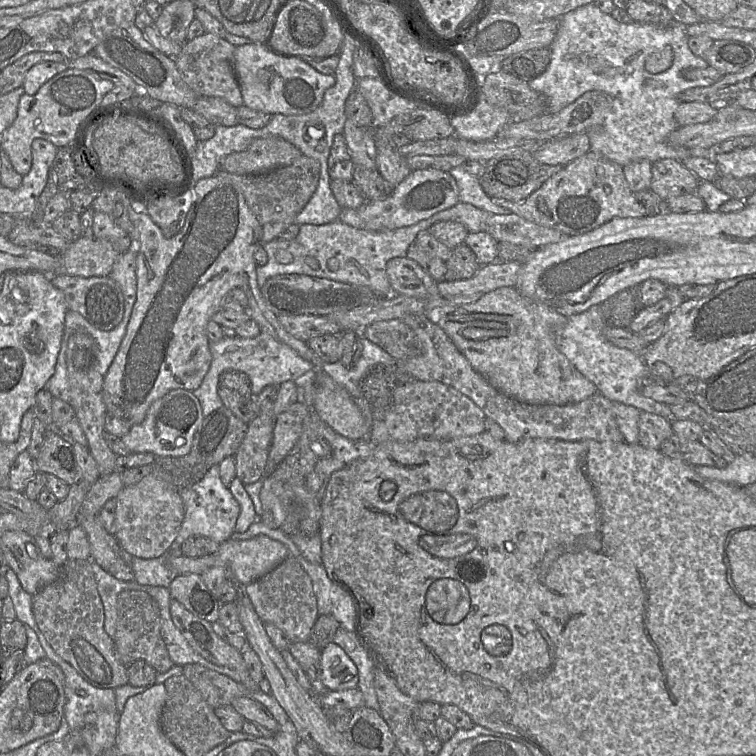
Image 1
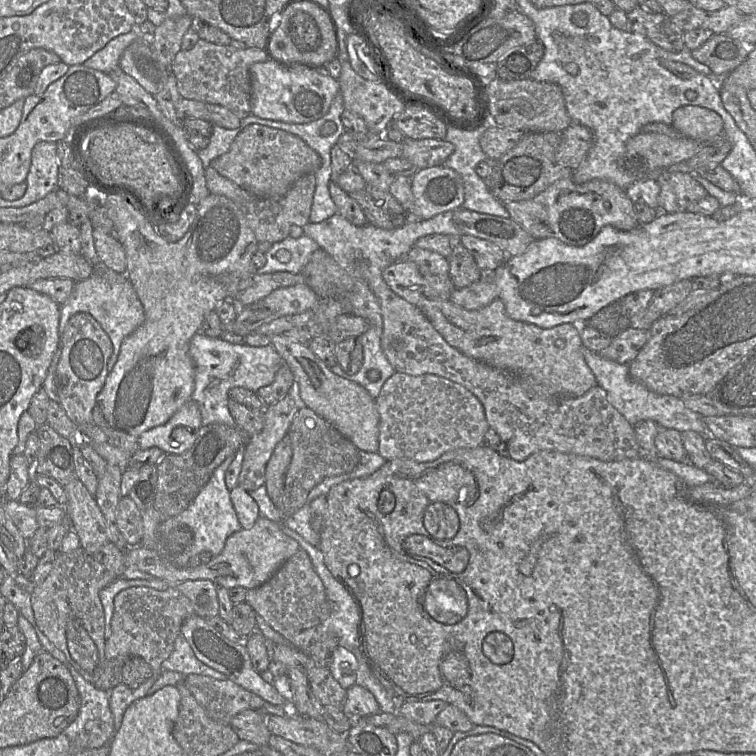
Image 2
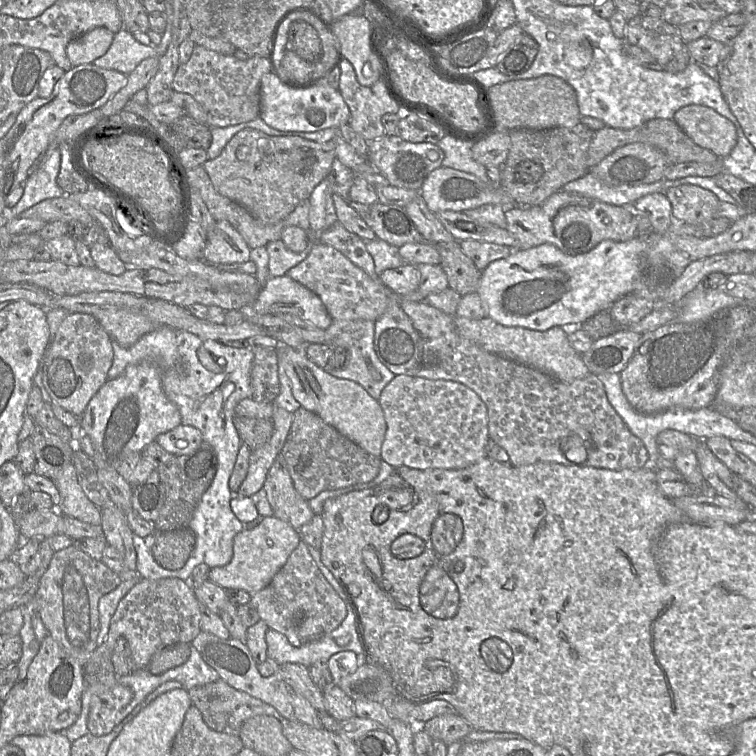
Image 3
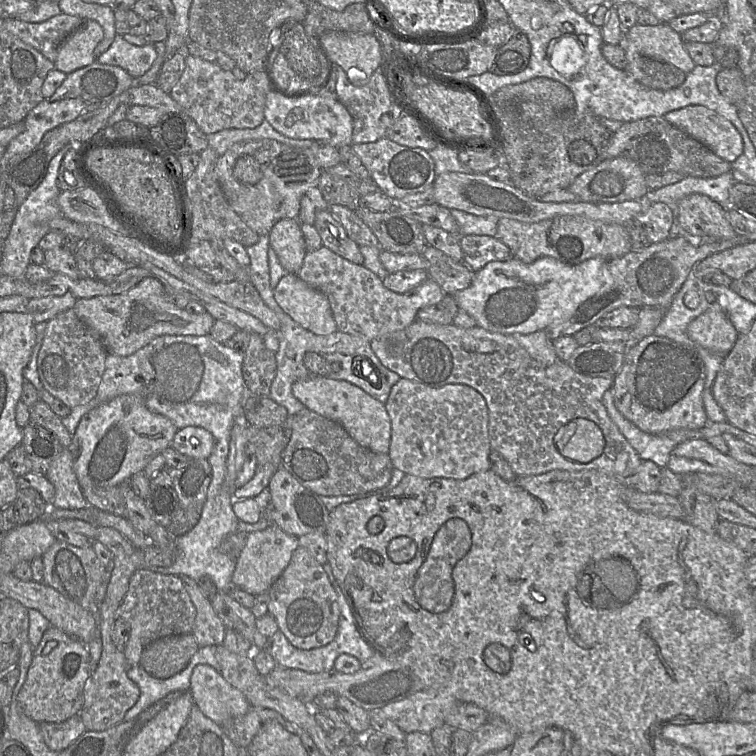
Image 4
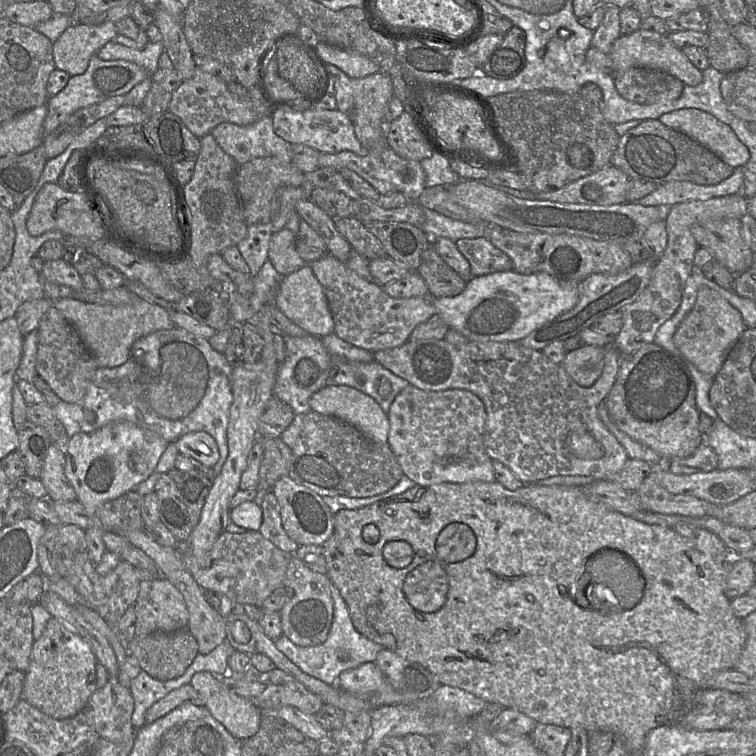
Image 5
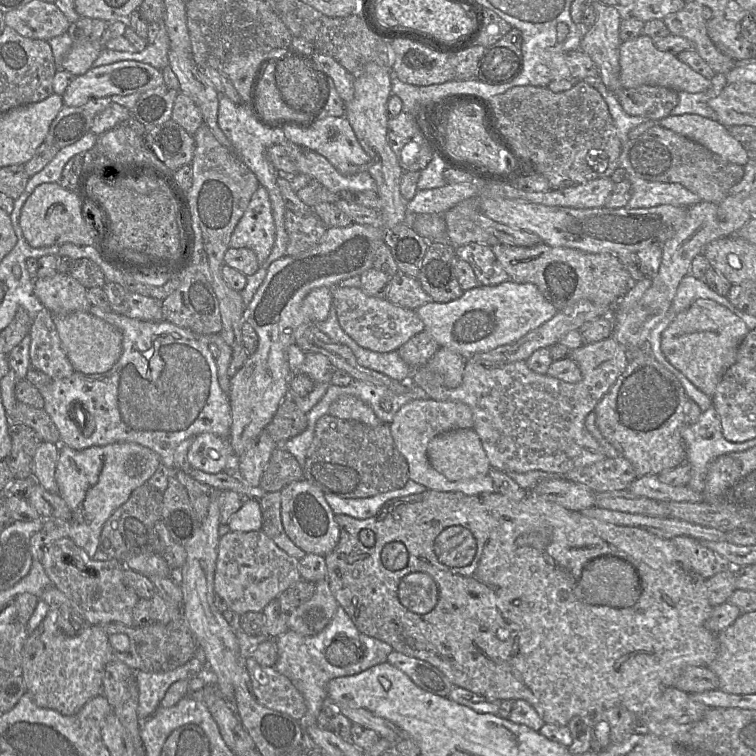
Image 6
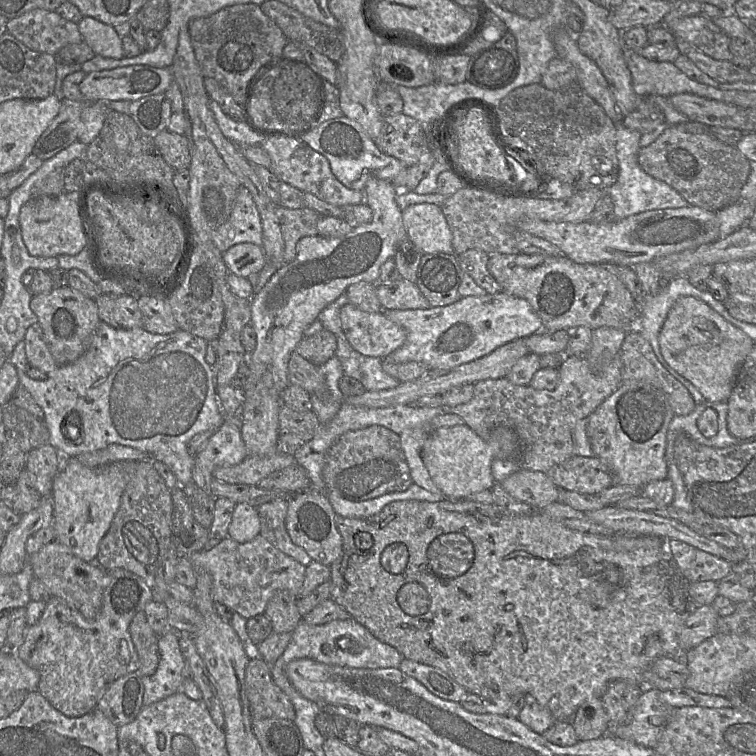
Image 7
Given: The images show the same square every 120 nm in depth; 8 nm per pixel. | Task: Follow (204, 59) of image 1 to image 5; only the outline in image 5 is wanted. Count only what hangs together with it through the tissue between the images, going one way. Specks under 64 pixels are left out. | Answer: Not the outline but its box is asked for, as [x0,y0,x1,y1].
[169,67,272,138]

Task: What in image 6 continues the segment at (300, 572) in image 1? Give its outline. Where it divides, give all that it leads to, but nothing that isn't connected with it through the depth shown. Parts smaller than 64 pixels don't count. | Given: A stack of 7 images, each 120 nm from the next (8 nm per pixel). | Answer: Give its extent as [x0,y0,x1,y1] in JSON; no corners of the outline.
[288,580,338,636]

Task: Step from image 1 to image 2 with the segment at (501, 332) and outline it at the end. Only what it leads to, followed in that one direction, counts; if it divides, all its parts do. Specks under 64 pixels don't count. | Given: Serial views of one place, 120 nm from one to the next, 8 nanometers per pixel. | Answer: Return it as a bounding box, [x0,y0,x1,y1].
[381,259,598,397]

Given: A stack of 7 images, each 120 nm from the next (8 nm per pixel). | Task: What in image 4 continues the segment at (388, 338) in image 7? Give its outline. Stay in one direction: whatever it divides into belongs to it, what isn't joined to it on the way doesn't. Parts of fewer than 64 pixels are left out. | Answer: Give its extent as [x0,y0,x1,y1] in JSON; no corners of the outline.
[296,245,446,341]

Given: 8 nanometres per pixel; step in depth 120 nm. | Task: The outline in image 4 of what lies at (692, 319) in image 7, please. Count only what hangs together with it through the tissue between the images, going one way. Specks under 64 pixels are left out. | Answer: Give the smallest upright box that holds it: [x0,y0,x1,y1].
[687,302,738,356]

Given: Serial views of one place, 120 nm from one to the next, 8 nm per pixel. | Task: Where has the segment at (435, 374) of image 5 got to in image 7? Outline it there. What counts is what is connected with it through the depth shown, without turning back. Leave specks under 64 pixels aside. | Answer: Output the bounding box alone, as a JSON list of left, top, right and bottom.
[447,353,622,473]

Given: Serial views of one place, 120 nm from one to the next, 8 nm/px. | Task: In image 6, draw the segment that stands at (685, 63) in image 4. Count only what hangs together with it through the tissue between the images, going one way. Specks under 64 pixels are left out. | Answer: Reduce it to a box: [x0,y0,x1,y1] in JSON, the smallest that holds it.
[619,34,711,93]

